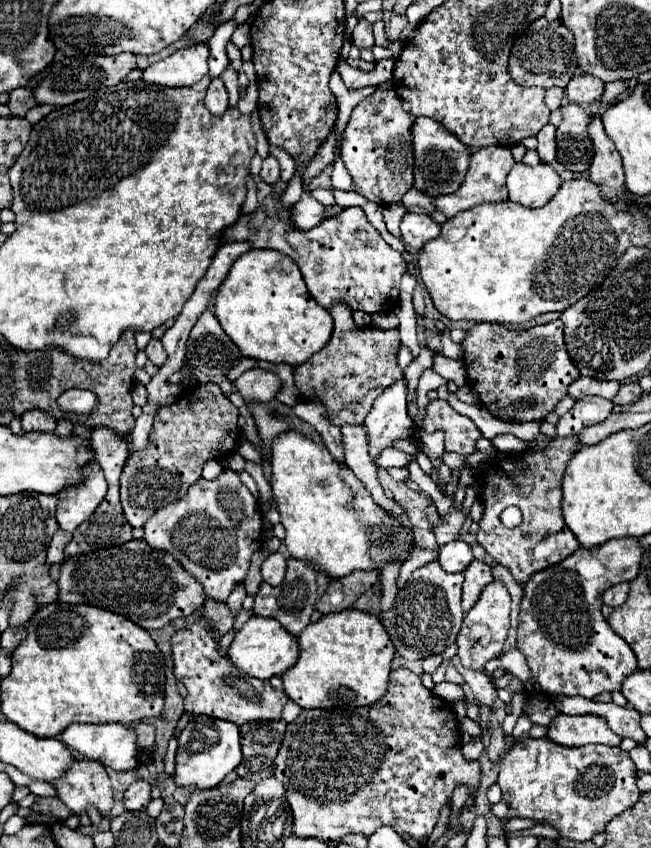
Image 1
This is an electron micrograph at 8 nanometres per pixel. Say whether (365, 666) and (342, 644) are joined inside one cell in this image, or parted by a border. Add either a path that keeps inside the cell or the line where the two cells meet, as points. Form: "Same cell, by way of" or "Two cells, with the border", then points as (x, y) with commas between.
Same cell, by way of (346, 664)

